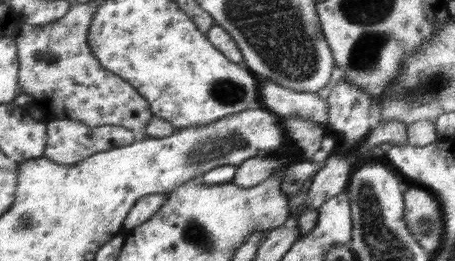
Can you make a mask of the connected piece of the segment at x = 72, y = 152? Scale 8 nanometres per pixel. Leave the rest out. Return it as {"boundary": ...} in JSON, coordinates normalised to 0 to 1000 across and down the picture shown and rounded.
{"boundary":[[[165,456],[101,464],[101,494],[103,556],[95,598],[112,609],[116,625],[134,625],[134,632],[147,636],[185,617],[191,602],[200,602],[213,582],[288,556],[288,548],[297,548],[308,529],[299,506],[275,494],[275,487],[257,479],[200,487],[182,471],[182,464],[165,464]]]}

